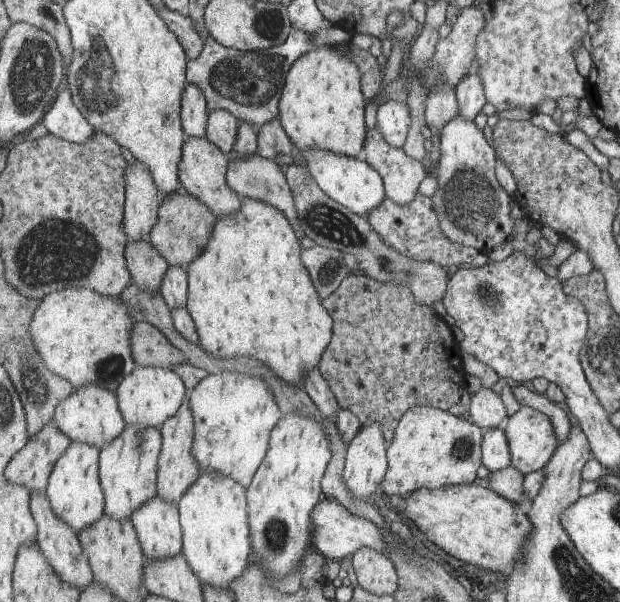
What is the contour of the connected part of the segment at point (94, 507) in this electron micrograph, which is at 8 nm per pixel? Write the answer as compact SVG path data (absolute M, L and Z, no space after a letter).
M72 442L71 447L56 463L51 474L48 494L54 510L78 535L102 518L106 509L106 497L100 479L100 447L83 442Z

